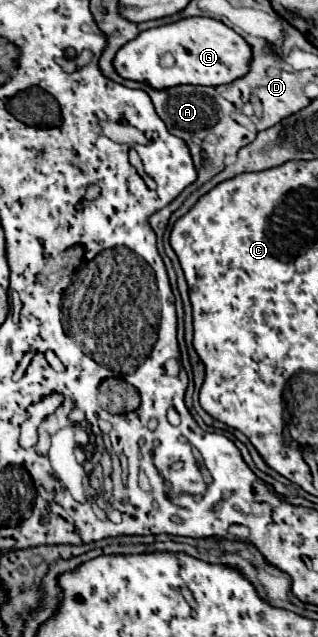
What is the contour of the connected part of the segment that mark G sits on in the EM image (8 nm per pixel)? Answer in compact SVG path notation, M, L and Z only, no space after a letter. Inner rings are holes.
M188 17L170 25L142 31L136 39L128 41L114 57L114 67L124 79L148 83L154 89L176 85L224 85L244 77L250 71L252 47L234 29L218 19ZM172 55L174 65L162 65L162 57Z

